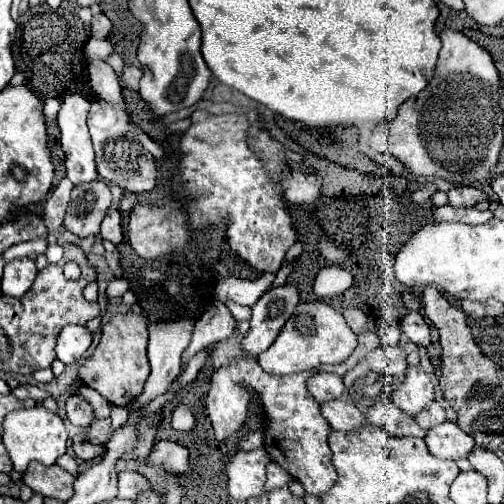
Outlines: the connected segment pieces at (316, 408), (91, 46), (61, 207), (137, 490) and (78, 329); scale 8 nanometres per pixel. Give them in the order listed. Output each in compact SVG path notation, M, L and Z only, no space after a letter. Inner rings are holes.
M364 330L358 334L358 348L352 352L352 356L336 366L320 366L320 370L308 370L304 374L292 374L292 376L272 376L266 374L258 358L252 354L238 354L230 364L218 368L212 374L210 380L210 392L206 396L206 410L212 422L212 428L216 432L216 440L226 440L228 436L236 434L242 424L246 422L248 404L252 398L258 400L258 404L264 410L264 448L270 454L270 460L276 462L282 470L286 470L294 480L298 480L306 494L322 496L326 494L338 474L332 466L332 452L328 446L328 438L332 428L328 426L326 418L320 412L320 404L308 394L308 378L316 372L336 372L338 376L344 376L348 370L352 370L366 354L376 350L380 346L380 338L376 332Z
M91 37L84 48L88 60L104 60L114 52L114 46L107 39Z
M68 178L60 180L58 186L48 194L46 198L46 208L44 208L44 222L50 232L58 230L64 222L64 212L70 202L70 192L72 192L72 182Z
M124 470L118 474L118 478L120 478L118 480L118 498L134 500L134 498L138 498L138 494L148 492L152 488L150 482L136 470Z
M78 324L64 326L56 344L58 360L64 364L74 364L84 356L90 344L92 344L92 334L86 326L78 326Z

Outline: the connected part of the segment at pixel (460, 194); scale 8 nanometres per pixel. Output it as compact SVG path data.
M452 188L448 190L450 206L476 206L482 200L490 200L484 190L478 188Z

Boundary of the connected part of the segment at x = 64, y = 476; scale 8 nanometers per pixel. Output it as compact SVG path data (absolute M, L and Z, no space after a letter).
M30 462L22 480L24 480L26 486L32 488L34 494L58 498L62 502L66 502L72 496L74 476L70 480L70 474L64 468L56 466L56 464L46 468L40 462Z

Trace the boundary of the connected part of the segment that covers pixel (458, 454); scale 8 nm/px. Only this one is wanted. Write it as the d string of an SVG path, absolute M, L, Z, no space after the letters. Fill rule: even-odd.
M444 422L442 426L436 426L428 430L426 444L432 456L440 460L462 460L468 458L472 452L472 446L476 444L472 436L468 436L464 430L460 430L454 422Z

